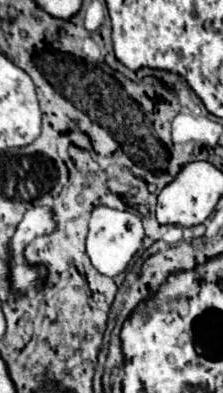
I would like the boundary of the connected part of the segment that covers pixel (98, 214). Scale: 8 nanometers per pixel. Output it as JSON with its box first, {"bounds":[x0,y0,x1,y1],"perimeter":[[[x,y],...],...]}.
{"bounds":[87,206,143,276],"perimeter":[[[97,206],[89,220],[89,236],[87,236],[87,254],[93,266],[105,276],[117,276],[125,272],[133,254],[141,248],[143,242],[143,226],[137,216],[123,210],[113,210],[109,206]]]}

